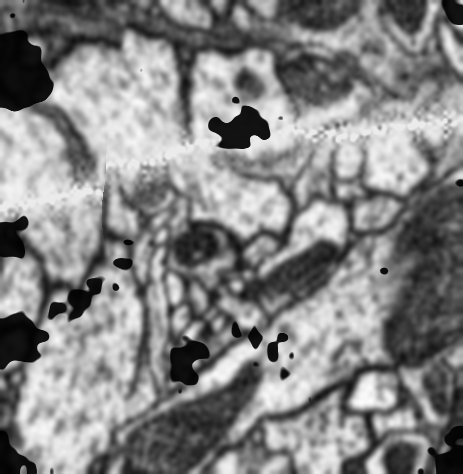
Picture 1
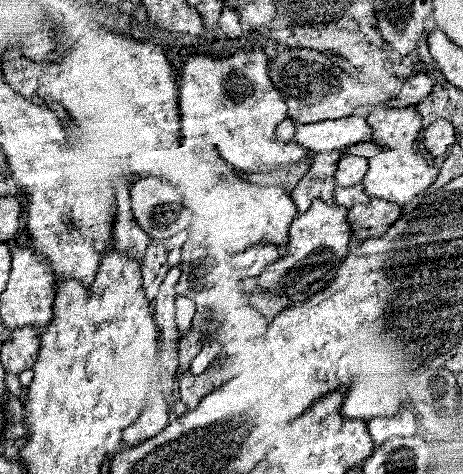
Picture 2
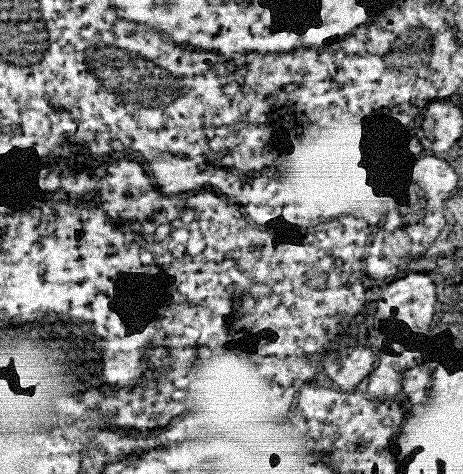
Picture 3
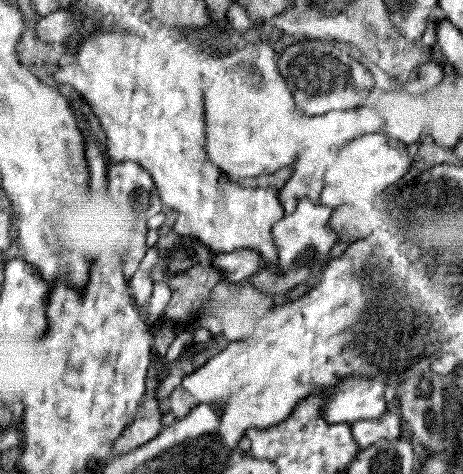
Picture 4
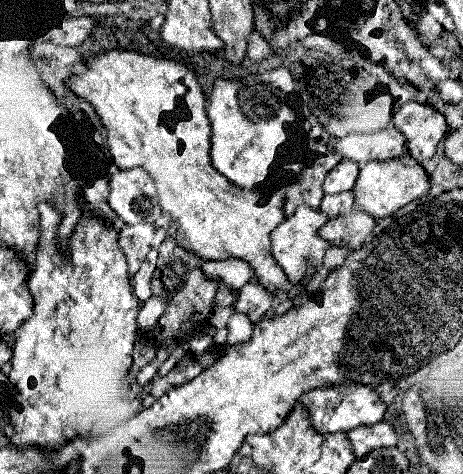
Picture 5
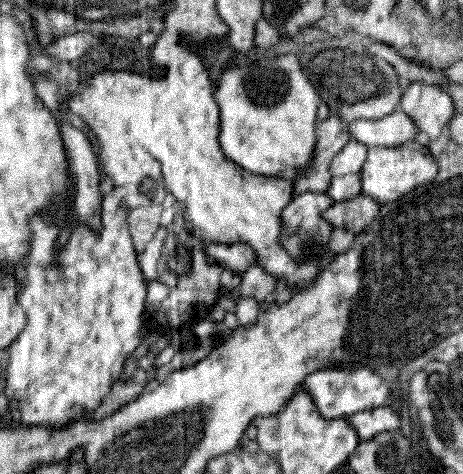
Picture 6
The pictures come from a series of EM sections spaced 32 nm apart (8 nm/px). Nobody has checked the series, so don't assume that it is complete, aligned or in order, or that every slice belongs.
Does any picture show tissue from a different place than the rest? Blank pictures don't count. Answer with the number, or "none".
3

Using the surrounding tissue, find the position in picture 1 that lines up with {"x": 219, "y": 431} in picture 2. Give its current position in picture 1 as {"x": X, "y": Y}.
{"x": 207, "y": 407}

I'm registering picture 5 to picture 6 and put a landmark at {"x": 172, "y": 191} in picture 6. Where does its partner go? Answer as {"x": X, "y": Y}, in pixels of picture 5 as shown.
{"x": 166, "y": 208}

